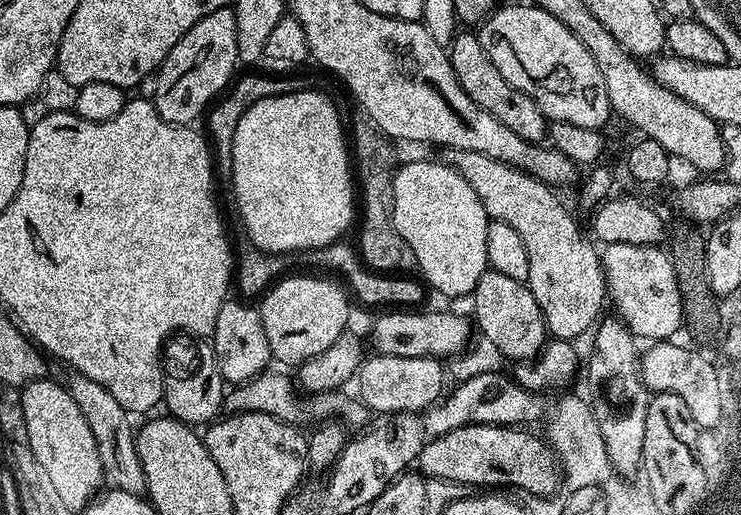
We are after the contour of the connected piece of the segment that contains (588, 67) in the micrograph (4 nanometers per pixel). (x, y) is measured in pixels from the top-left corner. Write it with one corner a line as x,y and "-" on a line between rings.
524,4
509,8
497,7
492,15
479,25
480,44
490,62
518,90
522,90
540,107
552,122
570,122
574,126
603,129
612,107
602,82
598,62
578,42
578,38
546,10

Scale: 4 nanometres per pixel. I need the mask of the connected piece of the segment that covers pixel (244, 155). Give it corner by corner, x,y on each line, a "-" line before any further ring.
283,92
281,96
262,98
238,118
238,130
234,130
234,146
232,147
232,178
230,187
236,195
236,204
240,207
240,220
248,231
247,239
264,252
301,252
311,248
321,248
341,239
348,227
353,227
352,211
357,211
358,200
354,195
354,172
350,167
350,144
346,139
346,128
340,121
340,112
332,105
331,95
323,92

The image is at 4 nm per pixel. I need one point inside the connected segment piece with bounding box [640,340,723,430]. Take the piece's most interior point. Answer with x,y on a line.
665,367

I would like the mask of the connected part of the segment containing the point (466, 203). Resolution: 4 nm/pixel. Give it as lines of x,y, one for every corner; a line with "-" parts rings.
412,160
409,164
401,163
397,167
392,183
392,221
398,234
406,238
406,246
414,250
416,268
421,272
419,275
423,283
431,291
433,288
444,296
466,295
465,297
474,292
482,274
489,270
486,258
486,230
489,219
470,182
466,182
466,178
462,178
462,174
458,174
451,164
439,164
436,160

